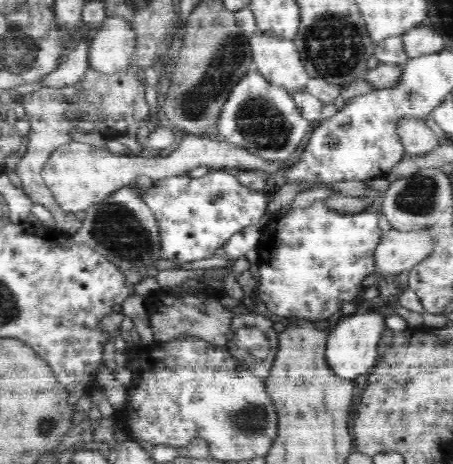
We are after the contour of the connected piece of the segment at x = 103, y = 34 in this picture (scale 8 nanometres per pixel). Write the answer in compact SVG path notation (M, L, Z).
M117 16L106 18L88 44L88 68L105 75L129 69L135 41L129 21Z

